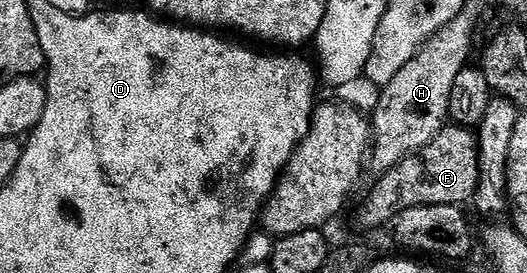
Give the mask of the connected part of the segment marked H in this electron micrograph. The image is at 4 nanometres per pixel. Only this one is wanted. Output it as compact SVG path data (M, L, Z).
M456 17L453 18L382 88L378 107L371 115L375 144L369 157L370 168L372 165L379 175L394 170L402 160L432 143L448 124L451 89L468 66L473 50L467 41L467 33L461 33L463 26Z

